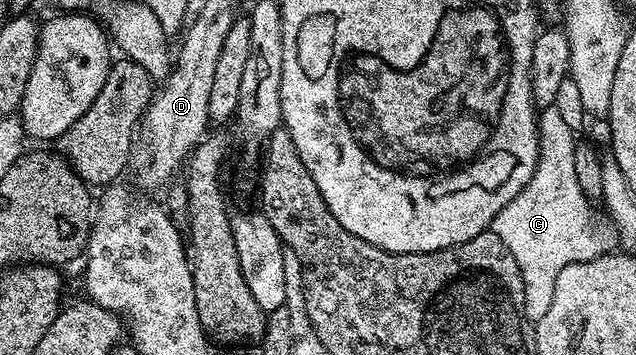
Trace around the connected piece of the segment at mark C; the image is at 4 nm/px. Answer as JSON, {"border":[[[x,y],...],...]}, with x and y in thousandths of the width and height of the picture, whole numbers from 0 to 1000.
{"border":[[[855,301],[846,318],[849,366],[849,434],[840,470],[840,493],[827,527],[774,623],[772,654],[789,673],[789,685],[808,718],[808,741],[814,741],[821,797],[825,800],[825,887],[836,907],[846,907],[865,870],[865,848],[871,834],[871,797],[877,769],[887,752],[910,735],[931,732],[943,715],[958,715],[965,701],[965,656],[961,642],[931,645],[931,589],[928,558],[909,527],[909,490],[903,485],[903,425],[909,389],[899,377],[893,341],[879,318],[879,304]]]}

